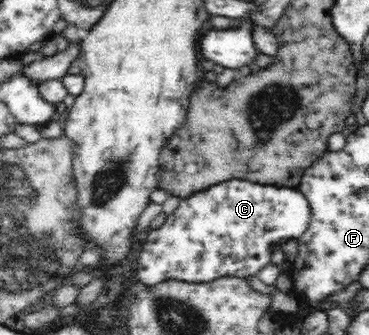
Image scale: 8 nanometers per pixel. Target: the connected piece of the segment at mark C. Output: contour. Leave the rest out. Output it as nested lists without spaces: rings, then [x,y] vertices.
[[[228,179],[206,187],[204,190],[180,199],[176,211],[168,215],[166,222],[157,229],[149,230],[138,256],[135,270],[138,282],[154,286],[174,279],[188,283],[204,283],[220,277],[247,278],[256,275],[271,261],[268,252],[286,240],[300,238],[311,223],[313,212],[305,194],[298,188],[274,186],[249,179]]]

